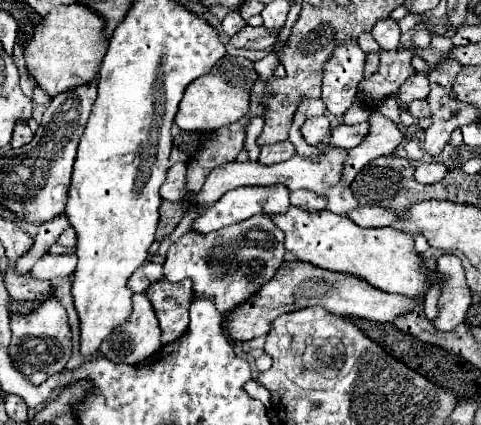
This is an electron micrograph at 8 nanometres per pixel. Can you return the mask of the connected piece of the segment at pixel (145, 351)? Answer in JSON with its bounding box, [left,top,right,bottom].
[101,293,161,364]

